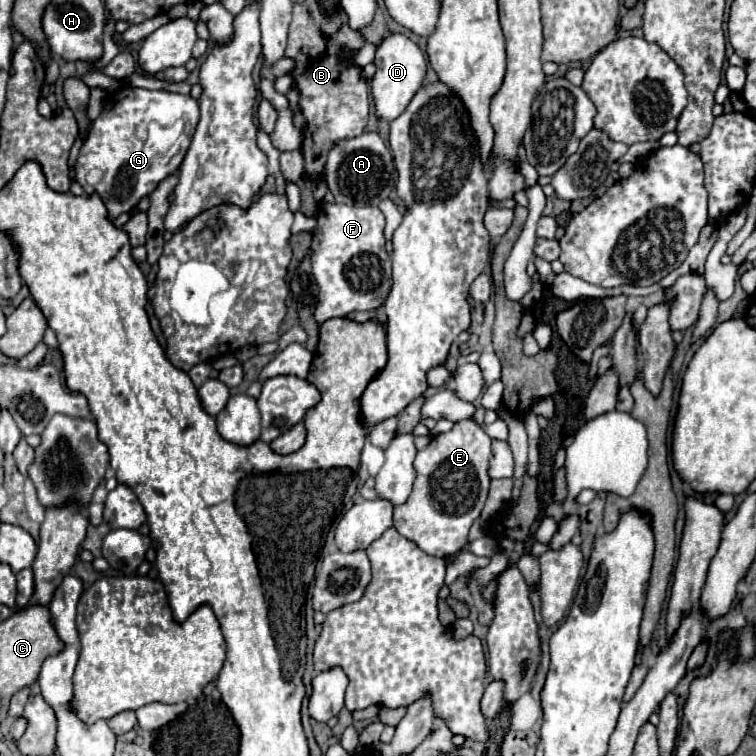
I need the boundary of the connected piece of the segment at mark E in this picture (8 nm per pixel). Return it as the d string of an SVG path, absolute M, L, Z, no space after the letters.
M471 419L457 421L451 431L435 435L423 451L417 451L417 457L415 457L417 479L413 483L413 493L409 495L407 503L395 507L393 527L407 539L415 541L427 555L449 557L449 555L461 551L467 543L469 529L471 529L473 521L479 519L485 499L487 499L489 457L491 457L491 437Z

